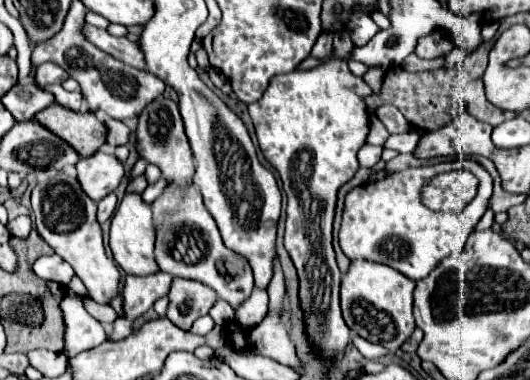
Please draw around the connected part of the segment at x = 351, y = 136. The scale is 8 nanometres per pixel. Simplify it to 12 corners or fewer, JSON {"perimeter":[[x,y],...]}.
{"perimeter":[[345,61],[273,77],[249,105],[289,199],[307,335],[349,327],[331,245],[373,93]]}

